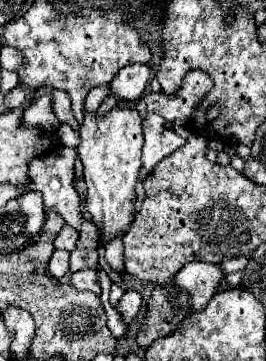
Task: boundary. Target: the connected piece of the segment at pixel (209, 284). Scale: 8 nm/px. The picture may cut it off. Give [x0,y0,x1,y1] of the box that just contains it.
[174,262,224,310]

